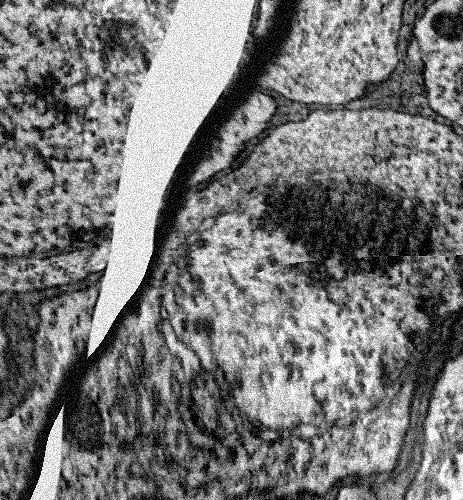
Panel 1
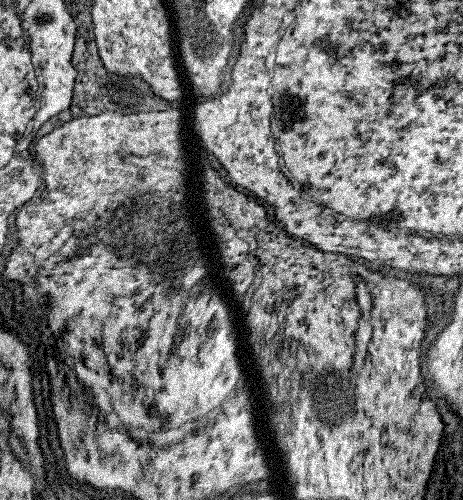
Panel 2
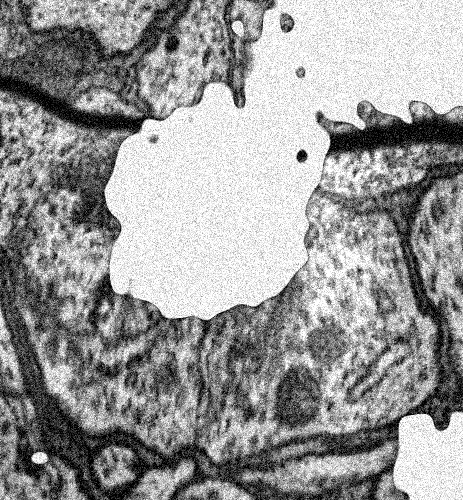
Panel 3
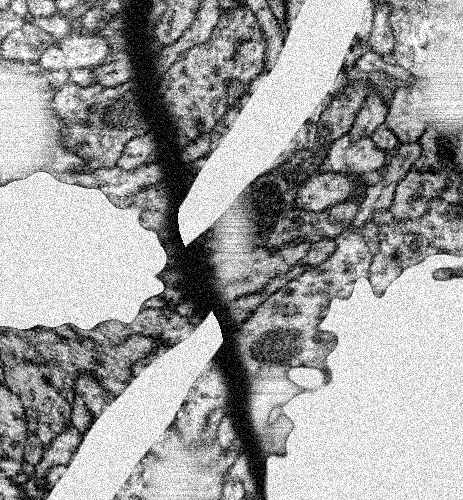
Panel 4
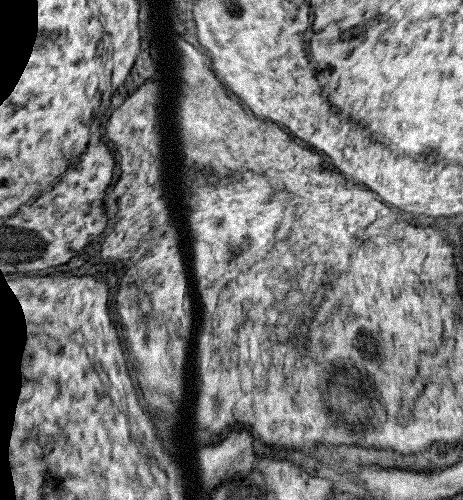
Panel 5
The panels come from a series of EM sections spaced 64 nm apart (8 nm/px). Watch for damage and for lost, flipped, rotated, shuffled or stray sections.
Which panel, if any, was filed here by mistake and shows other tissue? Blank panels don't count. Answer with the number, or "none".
4

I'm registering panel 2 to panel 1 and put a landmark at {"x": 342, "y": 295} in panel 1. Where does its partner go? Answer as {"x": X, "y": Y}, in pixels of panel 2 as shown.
{"x": 131, "y": 286}

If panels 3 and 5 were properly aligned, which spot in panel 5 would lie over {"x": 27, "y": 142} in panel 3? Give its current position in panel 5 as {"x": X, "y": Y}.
{"x": 149, "y": 177}

